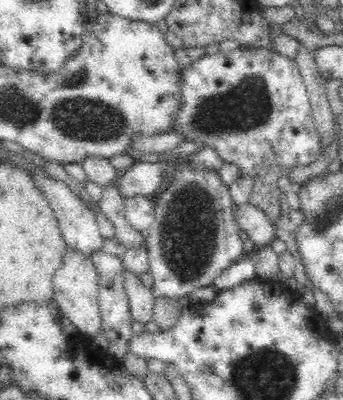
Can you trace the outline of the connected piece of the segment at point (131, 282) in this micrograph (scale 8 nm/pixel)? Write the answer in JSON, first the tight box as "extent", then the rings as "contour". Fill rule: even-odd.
{"extent":[124,271,154,324],"contour":[[[124,271],[124,285],[133,321],[147,324],[154,321],[154,294],[137,275]]]}

